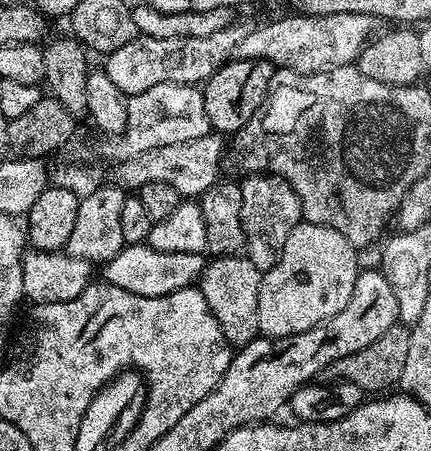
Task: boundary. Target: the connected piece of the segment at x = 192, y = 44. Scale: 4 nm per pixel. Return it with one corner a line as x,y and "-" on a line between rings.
233,23
222,27
222,31
214,31
212,35
197,37
154,39
137,35
130,43
126,43
126,47
118,47
118,51
103,58
102,72
110,75
114,87
118,87
118,91
125,95
150,91
150,87
158,87
158,83
199,86
233,56
238,43
248,31
247,24

